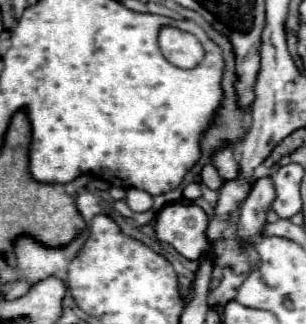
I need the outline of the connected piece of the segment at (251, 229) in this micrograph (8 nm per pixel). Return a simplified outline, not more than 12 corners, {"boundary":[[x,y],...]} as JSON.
{"boundary":[[271,177],[253,183],[241,203],[237,237],[253,241],[265,225],[275,189]]}

